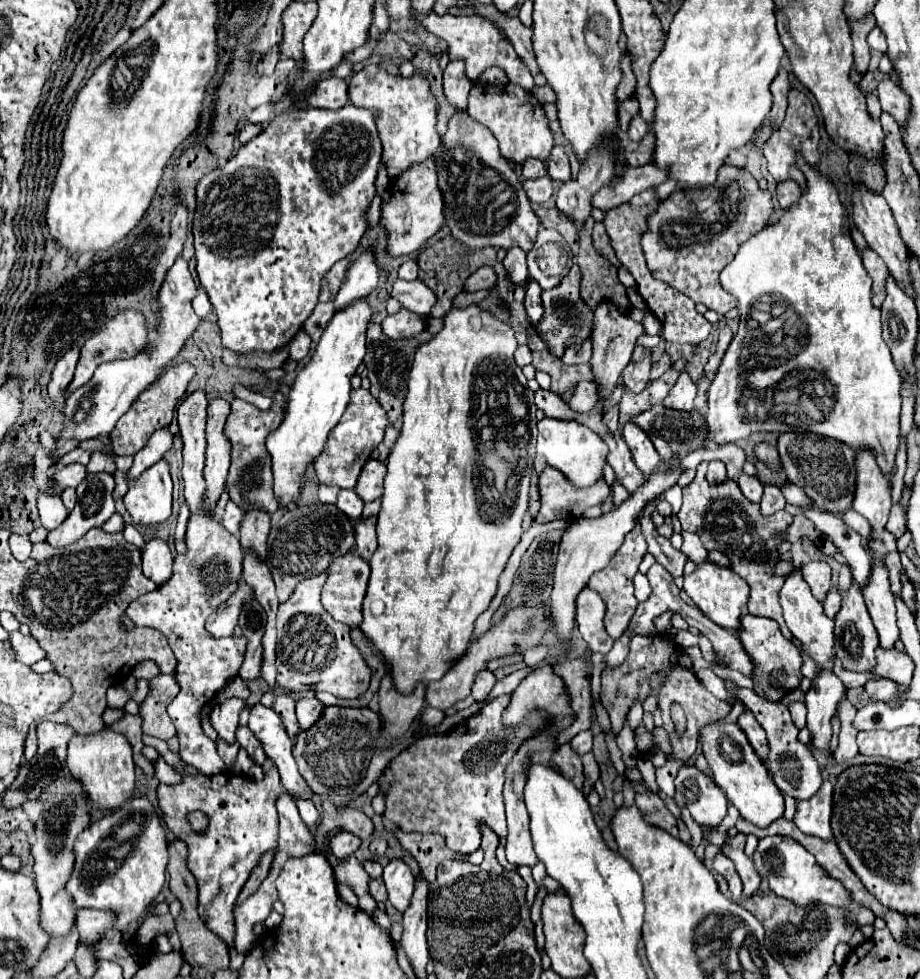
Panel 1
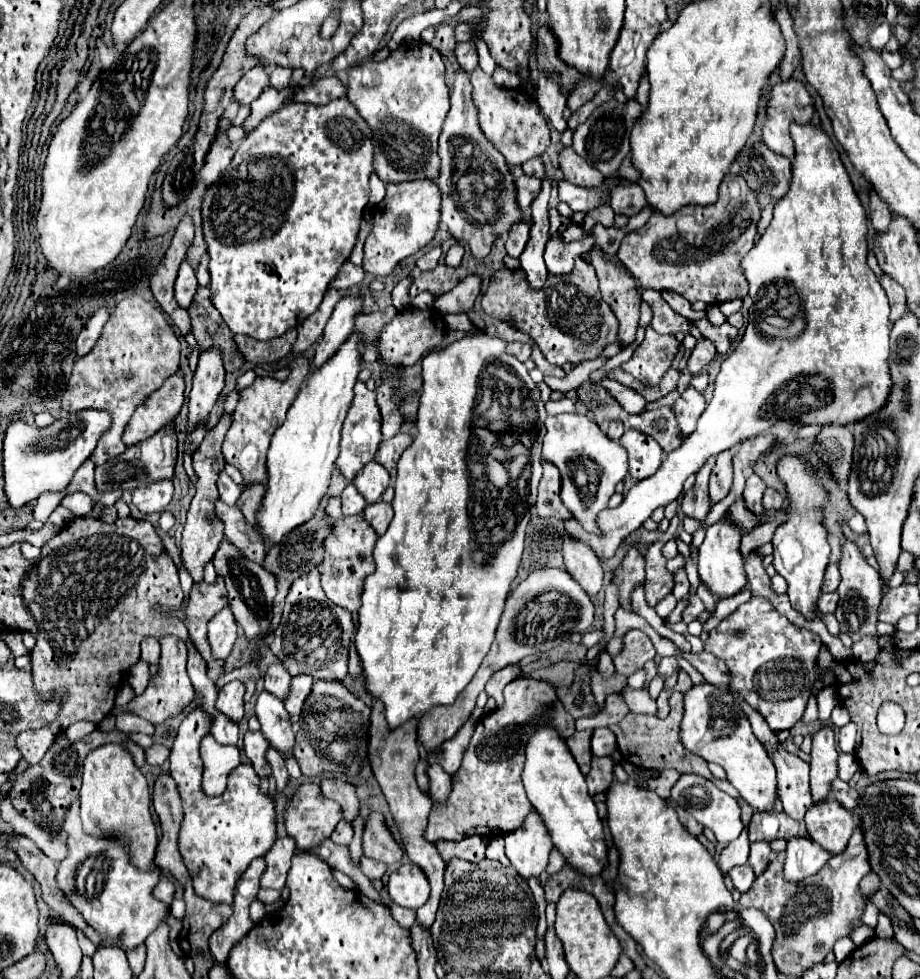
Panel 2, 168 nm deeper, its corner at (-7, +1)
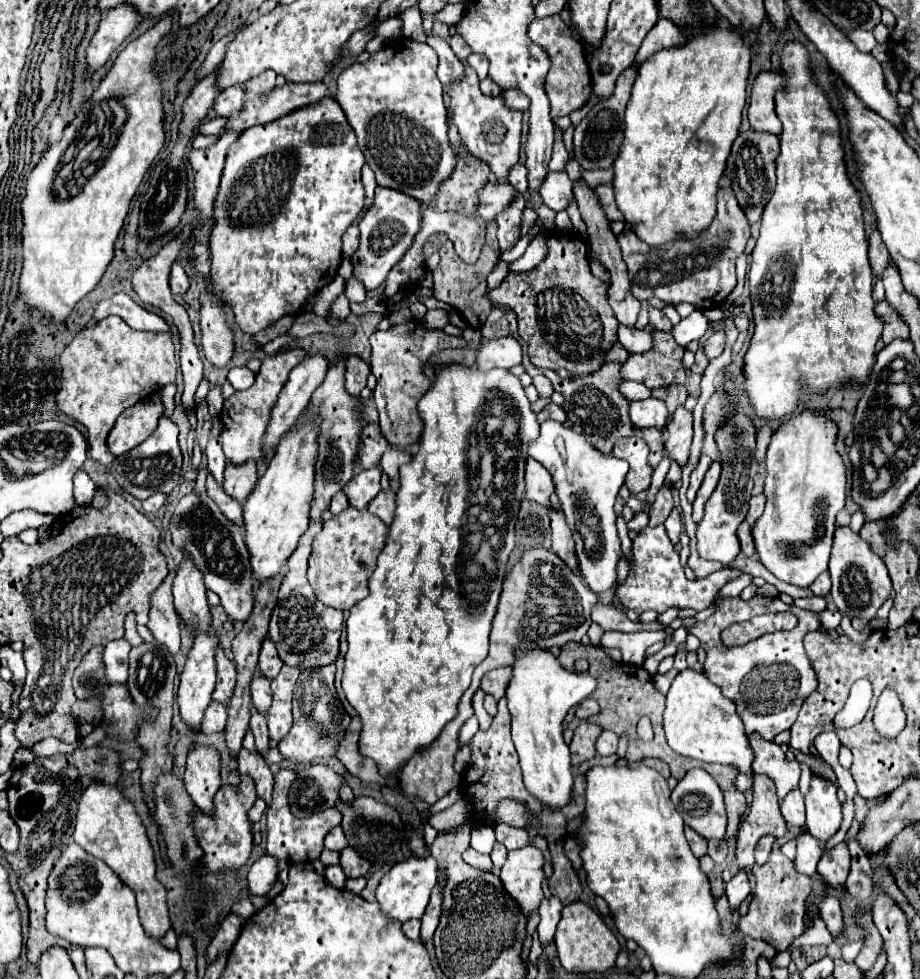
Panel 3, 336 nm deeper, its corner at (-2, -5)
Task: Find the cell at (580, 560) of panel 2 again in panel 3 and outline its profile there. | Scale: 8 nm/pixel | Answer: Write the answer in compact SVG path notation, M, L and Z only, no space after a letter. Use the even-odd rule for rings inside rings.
M551 511L551 537L553 537L553 551L561 557L561 561L579 575L579 563L575 557L575 543L571 529L565 523L563 511Z

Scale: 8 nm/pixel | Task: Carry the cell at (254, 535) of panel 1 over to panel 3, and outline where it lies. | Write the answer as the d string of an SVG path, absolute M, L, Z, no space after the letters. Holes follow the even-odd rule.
M229 463L227 471L225 471L223 489L237 503L243 503L249 497L249 493L253 491L257 479L259 477L257 477L255 463L245 463L243 467L231 467L231 463Z

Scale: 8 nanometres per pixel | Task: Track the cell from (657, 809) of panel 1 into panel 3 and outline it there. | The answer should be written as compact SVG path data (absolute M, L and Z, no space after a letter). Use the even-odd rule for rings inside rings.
M691 831L691 839L687 839L687 841L689 841L689 845L691 845L691 851L693 851L697 857L701 857L701 855L707 853L707 841L705 841L703 837L699 837L695 831Z

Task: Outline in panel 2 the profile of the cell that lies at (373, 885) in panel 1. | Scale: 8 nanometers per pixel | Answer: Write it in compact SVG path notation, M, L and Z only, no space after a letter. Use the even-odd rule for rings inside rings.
M360 857L360 871L368 877L368 879L380 879L386 871L386 865L380 861L370 861L368 857Z

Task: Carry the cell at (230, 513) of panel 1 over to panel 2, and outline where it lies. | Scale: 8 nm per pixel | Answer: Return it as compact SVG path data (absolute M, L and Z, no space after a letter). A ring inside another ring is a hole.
M226 471L220 473L218 477L218 493L220 493L220 499L228 505L236 505L236 499L240 497L240 485L236 485Z

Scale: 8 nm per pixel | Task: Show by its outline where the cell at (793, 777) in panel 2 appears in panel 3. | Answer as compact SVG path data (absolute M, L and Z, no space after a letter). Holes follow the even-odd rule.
M799 787L791 789L783 799L781 799L781 813L785 821L793 827L803 827L805 825L805 805L803 805L803 795Z

